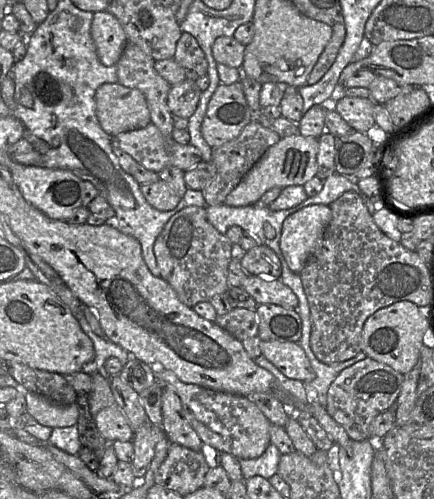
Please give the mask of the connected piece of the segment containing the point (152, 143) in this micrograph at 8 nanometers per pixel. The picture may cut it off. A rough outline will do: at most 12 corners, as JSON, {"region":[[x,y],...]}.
{"region":[[153,123],[112,138],[157,174],[202,161],[196,147],[165,138]]}

